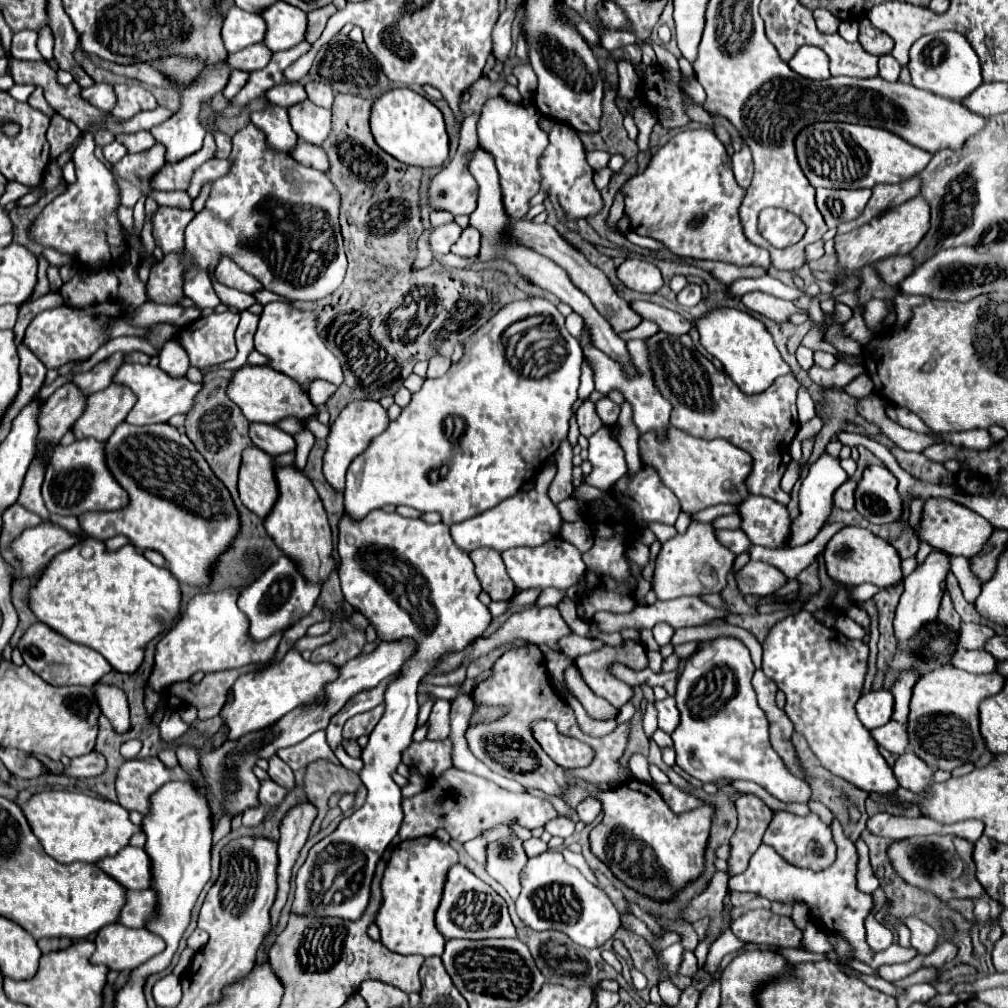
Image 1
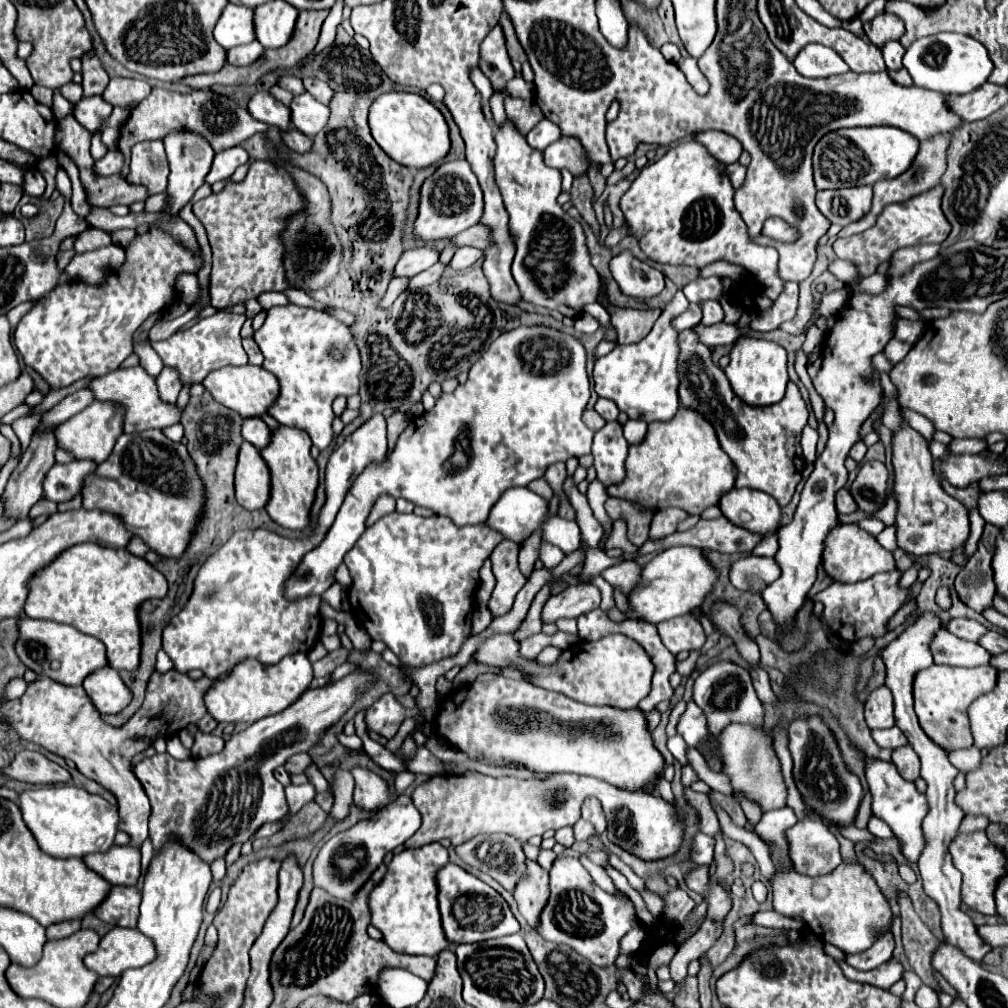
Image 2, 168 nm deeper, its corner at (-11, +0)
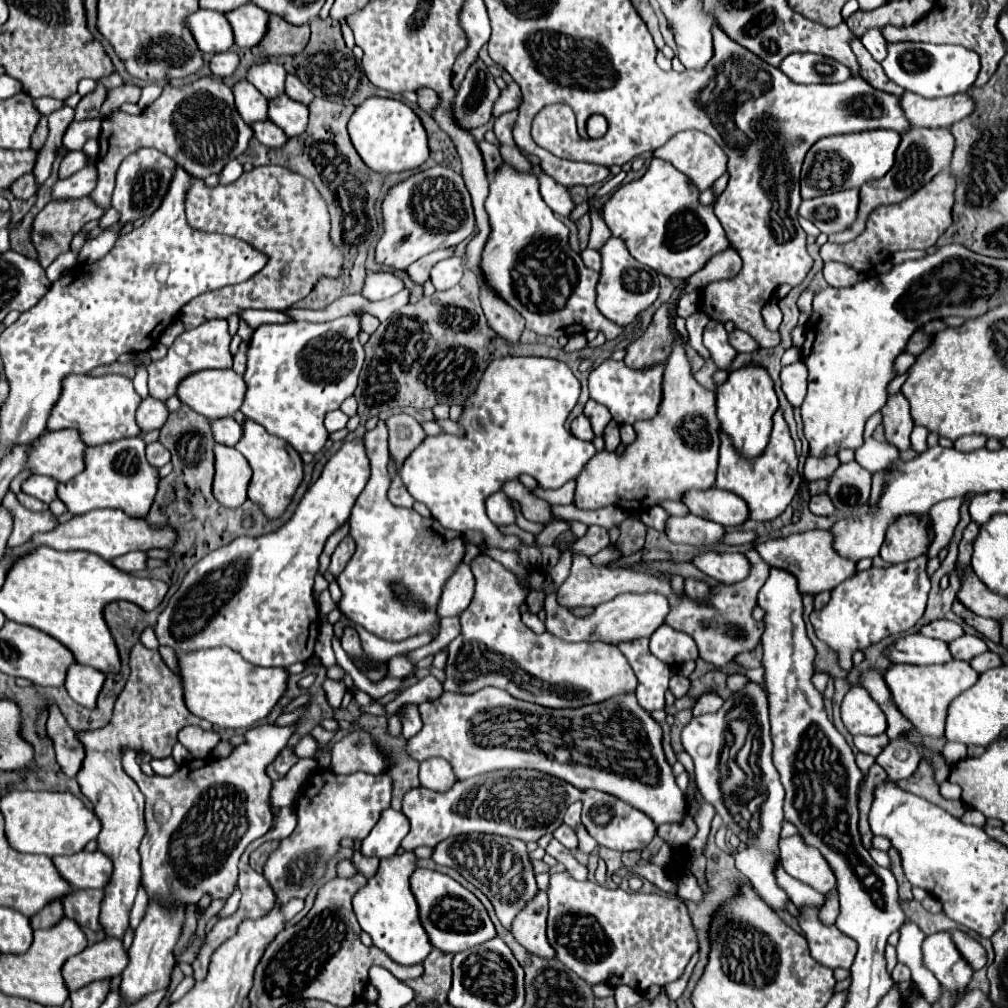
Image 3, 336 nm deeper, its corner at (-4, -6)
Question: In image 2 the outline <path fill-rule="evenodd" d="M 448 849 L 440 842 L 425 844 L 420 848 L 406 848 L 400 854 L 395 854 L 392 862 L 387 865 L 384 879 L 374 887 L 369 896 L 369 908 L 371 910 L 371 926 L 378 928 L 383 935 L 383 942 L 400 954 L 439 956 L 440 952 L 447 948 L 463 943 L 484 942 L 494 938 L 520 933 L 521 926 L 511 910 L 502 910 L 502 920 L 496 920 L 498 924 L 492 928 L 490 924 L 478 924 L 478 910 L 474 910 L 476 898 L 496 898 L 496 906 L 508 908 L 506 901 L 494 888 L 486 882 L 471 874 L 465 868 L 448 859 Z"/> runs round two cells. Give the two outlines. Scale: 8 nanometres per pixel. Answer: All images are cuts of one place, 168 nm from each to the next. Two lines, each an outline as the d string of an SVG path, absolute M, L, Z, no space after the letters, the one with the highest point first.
M440 842L425 844L420 848L406 848L400 854L395 854L392 862L387 865L384 879L374 887L369 896L369 908L371 910L371 926L378 928L383 935L383 942L400 954L439 956L440 952L452 948L450 941L446 938L441 922L438 903L438 884L436 875L440 868L449 864L448 849Z
M455 863L446 864L437 873L436 882L439 890L438 903L443 932L453 947L463 943L484 942L485 940L520 933L520 923L514 918L511 910L502 910L504 916L502 916L502 920L496 920L498 924L494 928L490 924L478 924L478 910L474 910L474 904L478 902L476 898L496 898L496 906L502 906L502 908L508 908L508 906L506 906L506 901L503 900L501 894L498 894L494 888L488 886L486 882L465 868L461 868Z

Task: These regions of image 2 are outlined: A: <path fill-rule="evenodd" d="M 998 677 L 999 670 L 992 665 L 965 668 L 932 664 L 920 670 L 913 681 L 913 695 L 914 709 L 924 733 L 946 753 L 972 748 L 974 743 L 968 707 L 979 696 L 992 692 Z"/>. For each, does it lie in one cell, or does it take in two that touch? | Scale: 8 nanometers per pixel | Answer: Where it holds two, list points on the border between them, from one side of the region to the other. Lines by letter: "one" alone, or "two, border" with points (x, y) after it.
A: one

